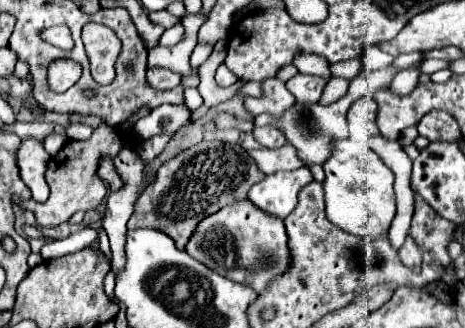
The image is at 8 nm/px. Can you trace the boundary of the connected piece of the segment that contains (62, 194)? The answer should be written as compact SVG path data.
M104 123L98 129L94 129L94 133L92 133L92 137L88 141L68 139L64 143L64 147L48 163L48 171L45 173L45 178L48 181L48 185L50 185L50 199L44 201L44 203L26 201L26 203L20 203L20 205L24 205L26 209L34 211L36 223L42 225L42 227L56 227L56 225L68 221L76 211L96 209L102 203L104 195L106 195L104 181L96 175L100 157L102 155L114 157L120 151L120 147L122 147L120 135L114 133Z

